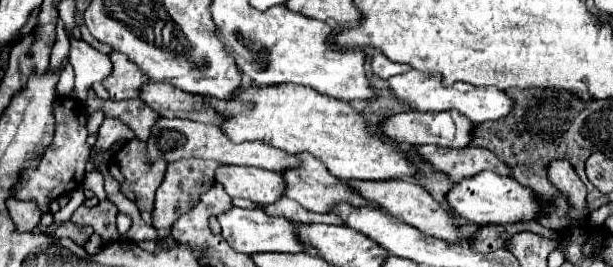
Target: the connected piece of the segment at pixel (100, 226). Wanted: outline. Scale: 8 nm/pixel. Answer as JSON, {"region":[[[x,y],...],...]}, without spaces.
{"region":[[[102,200],[98,206],[88,208],[88,206],[80,206],[74,214],[72,214],[72,222],[77,225],[92,226],[96,234],[102,236],[102,240],[106,243],[115,242],[120,238],[116,232],[116,216],[118,216],[118,208],[114,202],[110,200]]]}

